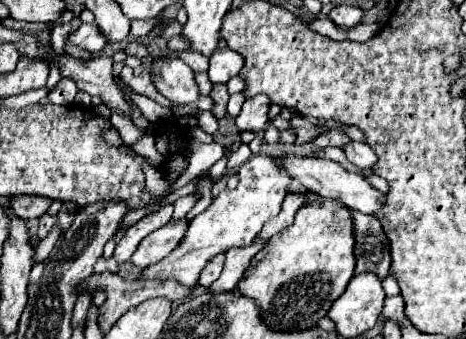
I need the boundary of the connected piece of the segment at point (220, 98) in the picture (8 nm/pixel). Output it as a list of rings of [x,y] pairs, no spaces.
[[[215,85],[213,91],[211,91],[211,97],[215,101],[215,107],[211,111],[215,113],[215,117],[223,117],[225,115],[225,105],[227,105],[227,99],[229,99],[227,85]]]

